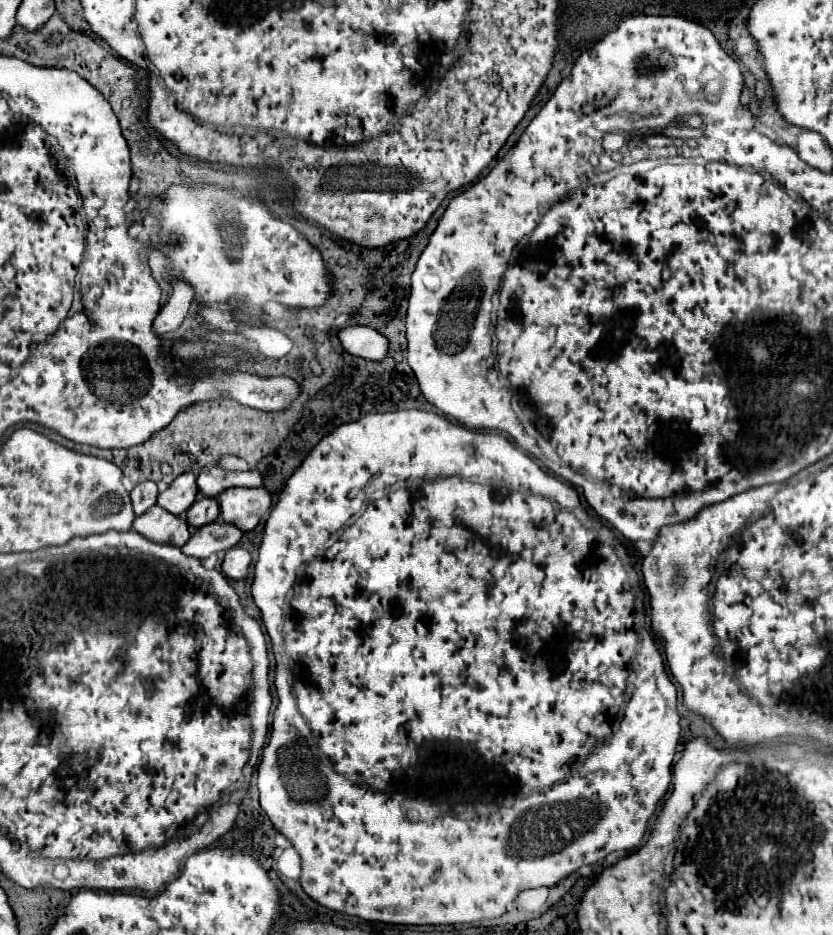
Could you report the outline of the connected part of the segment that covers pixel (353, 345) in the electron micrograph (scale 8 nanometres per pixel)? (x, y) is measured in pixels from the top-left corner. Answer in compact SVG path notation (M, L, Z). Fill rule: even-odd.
M350 325L346 329L340 329L338 339L348 353L364 359L380 361L388 353L386 337L366 325Z

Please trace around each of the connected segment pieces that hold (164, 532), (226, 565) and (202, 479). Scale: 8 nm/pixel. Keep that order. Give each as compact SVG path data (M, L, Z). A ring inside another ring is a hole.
M154 505L150 511L134 519L134 531L138 531L140 535L144 535L154 543L164 543L174 547L182 547L192 535L190 525L184 519L164 511L158 505Z
M230 549L226 551L224 555L224 561L222 561L222 571L226 577L230 579L244 579L246 573L248 573L248 567L250 567L250 553L246 549Z
M210 467L200 471L196 485L204 497L218 497L230 487L260 487L262 475L258 471L226 471L220 467Z

